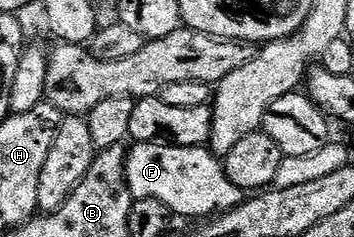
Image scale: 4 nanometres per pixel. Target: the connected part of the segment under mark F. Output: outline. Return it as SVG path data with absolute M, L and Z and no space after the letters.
M134 142L126 155L126 175L128 188L135 198L151 198L160 200L170 209L171 215L182 218L198 218L206 220L219 212L236 208L244 201L244 192L232 184L226 175L226 167L219 155L210 153L206 146L175 146L164 142Z

